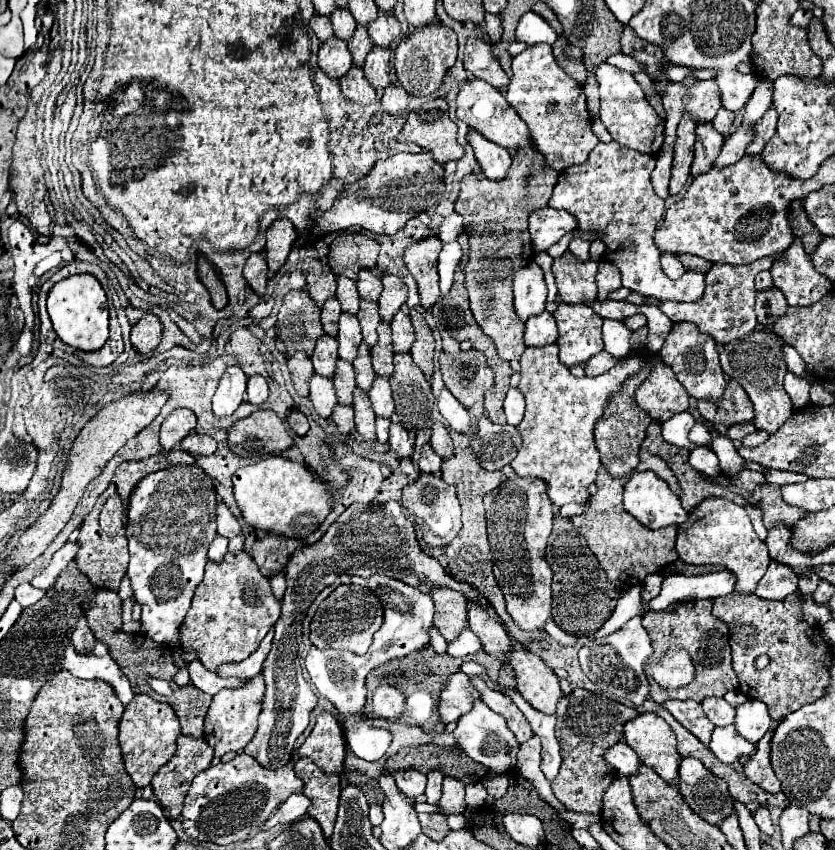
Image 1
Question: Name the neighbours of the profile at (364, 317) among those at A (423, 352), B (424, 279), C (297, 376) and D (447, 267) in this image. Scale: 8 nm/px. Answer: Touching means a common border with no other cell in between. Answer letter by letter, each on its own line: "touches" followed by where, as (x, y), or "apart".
A: apart
B: apart
C: apart
D: apart

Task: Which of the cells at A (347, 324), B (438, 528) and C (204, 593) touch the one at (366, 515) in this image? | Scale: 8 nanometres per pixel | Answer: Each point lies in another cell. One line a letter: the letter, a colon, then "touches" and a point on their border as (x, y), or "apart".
A: apart
B: touches (412, 520)
C: touches (279, 615)

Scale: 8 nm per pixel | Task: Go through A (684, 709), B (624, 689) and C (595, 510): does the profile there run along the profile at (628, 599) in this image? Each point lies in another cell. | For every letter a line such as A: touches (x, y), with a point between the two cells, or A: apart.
A: apart
B: touches (620, 626)
C: touches (633, 584)

